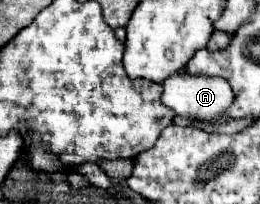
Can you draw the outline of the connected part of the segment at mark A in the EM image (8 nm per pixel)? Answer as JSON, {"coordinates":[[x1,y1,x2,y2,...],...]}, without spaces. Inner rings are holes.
{"coordinates":[[178,71,176,75,170,75,168,79,164,79,162,83,164,91,162,91,162,103,166,107,170,107,176,115,200,121,200,123,214,123,220,117,224,117,230,109,230,103,234,103,234,95,232,95,232,87,230,83,226,83,226,79,218,79,218,77,202,77,202,75,190,75,188,71]]}

